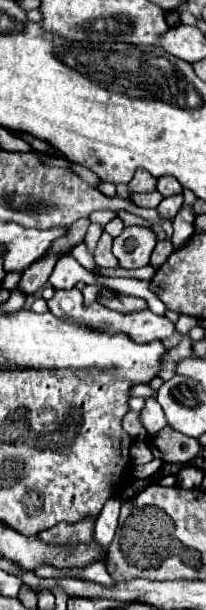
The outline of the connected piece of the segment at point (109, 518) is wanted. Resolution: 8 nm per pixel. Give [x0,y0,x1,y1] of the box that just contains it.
[95,497,119,547]

